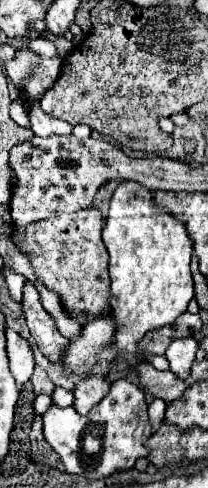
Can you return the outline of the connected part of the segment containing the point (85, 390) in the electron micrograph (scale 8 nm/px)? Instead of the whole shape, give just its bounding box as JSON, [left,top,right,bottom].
[74,376,110,414]

